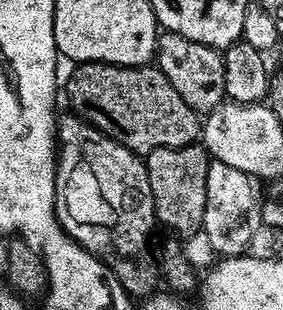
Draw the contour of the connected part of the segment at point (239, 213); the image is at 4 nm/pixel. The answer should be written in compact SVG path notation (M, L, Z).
M211 160L206 179L206 203L205 213L202 223L203 236L206 235L209 245L218 253L219 256L236 257L243 256L246 247L250 243L250 236L256 228L263 226L261 219L262 197L254 189L253 178L238 171L237 168L229 167L226 163L218 160Z

